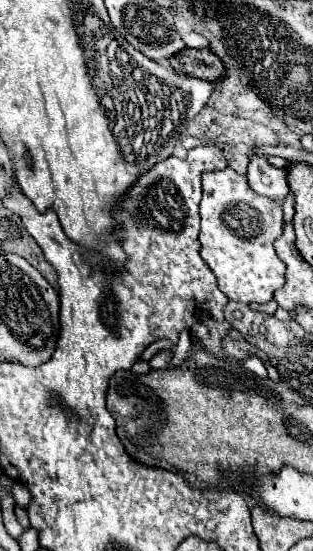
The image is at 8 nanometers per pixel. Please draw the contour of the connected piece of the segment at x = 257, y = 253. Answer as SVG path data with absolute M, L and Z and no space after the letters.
M231 168L219 172L203 172L201 198L201 258L217 276L219 290L243 304L267 304L285 284L285 264L275 252L273 242L283 232L281 206L255 194L247 186L247 178Z

